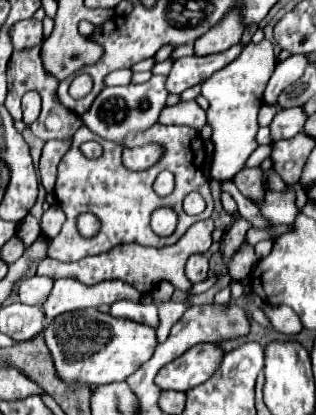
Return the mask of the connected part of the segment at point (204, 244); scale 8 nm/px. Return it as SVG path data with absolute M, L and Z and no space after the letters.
M211 218L201 220L201 222L193 224L191 230L185 232L177 244L167 246L167 248L147 248L147 246L137 246L137 244L125 244L125 246L115 246L113 250L109 250L105 254L87 256L87 258L83 258L79 262L71 262L71 264L63 264L63 262L57 262L53 258L45 258L45 262L39 264L37 274L39 276L49 276L53 280L65 278L65 276L77 278L85 286L95 286L95 284L105 282L105 280L123 280L123 282L135 286L141 294L153 292L153 288L159 282L171 282L177 290L187 292L191 288L191 282L183 274L185 262L191 254L203 254L203 252L209 250L211 242L213 242L211 240L213 228L215 226L213 226Z

